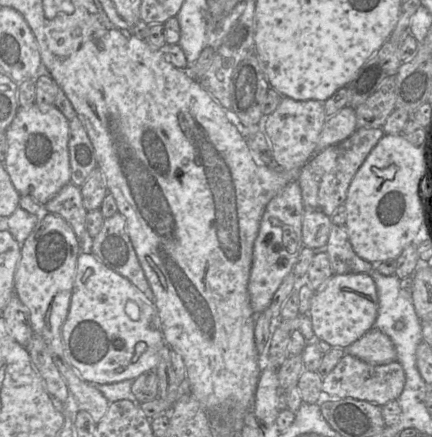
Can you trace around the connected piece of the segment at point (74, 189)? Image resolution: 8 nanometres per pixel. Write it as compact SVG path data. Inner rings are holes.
M67 183L45 205L48 212L63 217L73 229L77 238L81 238L86 230L87 210L83 205L81 188Z

